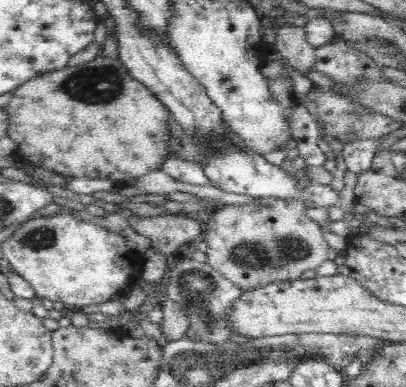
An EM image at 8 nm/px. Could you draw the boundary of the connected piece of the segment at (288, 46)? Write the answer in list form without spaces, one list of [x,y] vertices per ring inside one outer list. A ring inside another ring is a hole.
[[[293,24],[280,27],[272,48],[286,59],[289,69],[298,70],[302,75],[314,70],[315,48],[307,39],[305,27]]]

